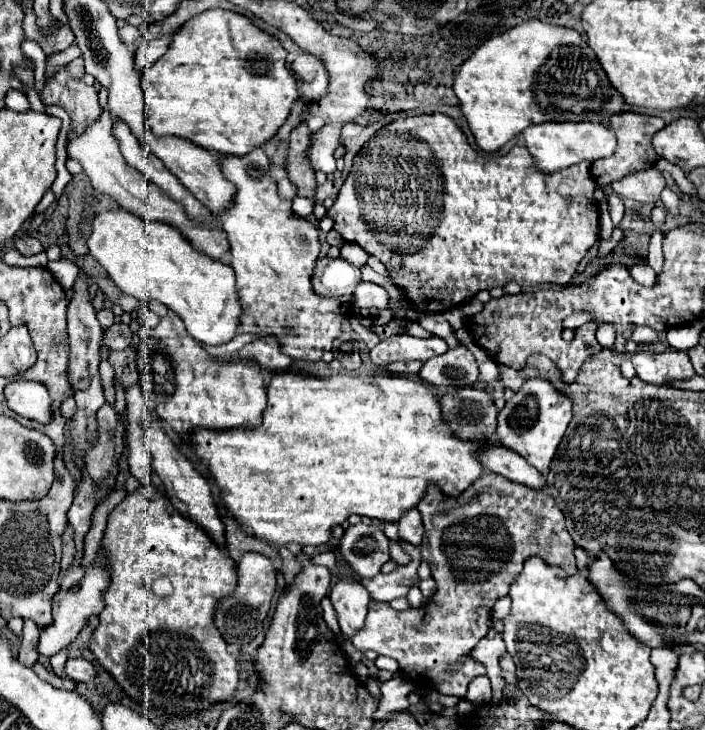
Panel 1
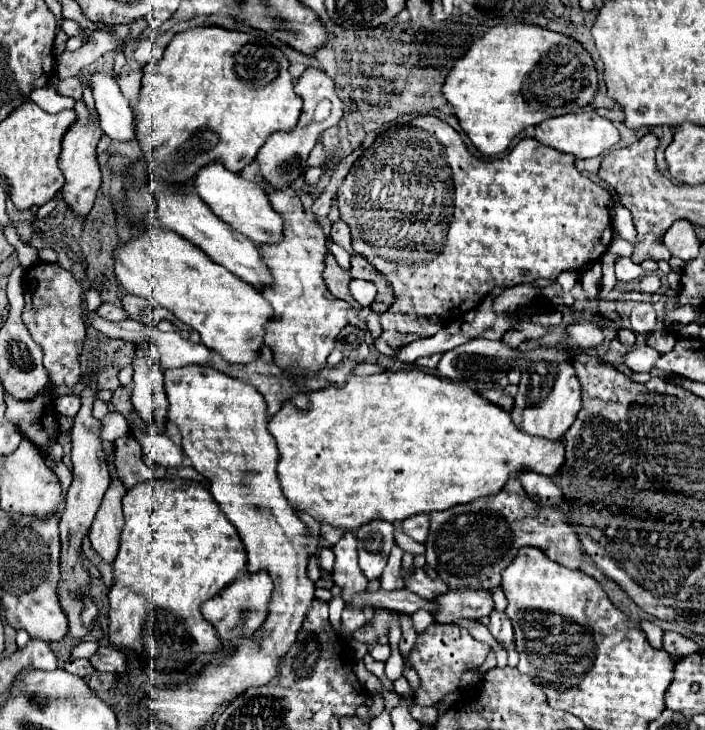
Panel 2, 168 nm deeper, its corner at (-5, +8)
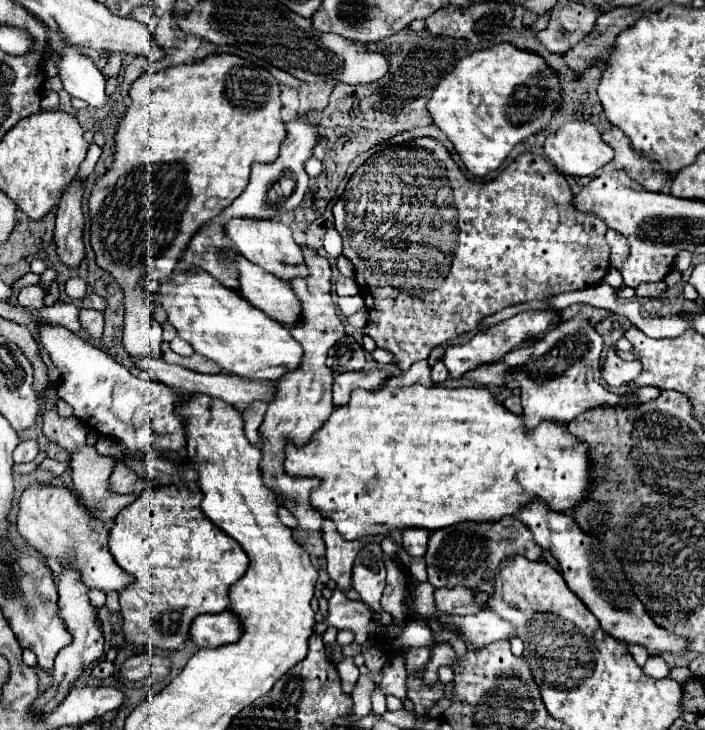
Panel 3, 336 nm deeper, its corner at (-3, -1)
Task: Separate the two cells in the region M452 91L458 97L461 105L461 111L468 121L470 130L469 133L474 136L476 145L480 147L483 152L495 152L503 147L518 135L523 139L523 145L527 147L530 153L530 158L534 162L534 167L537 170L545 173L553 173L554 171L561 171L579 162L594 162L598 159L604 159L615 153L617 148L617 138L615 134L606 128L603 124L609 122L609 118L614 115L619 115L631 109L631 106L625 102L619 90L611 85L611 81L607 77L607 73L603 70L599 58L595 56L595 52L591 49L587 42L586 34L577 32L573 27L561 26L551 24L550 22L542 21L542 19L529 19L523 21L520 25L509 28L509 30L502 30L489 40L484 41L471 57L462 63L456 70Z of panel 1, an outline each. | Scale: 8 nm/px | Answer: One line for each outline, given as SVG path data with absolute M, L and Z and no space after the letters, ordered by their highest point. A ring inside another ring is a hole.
M529 19L502 30L484 41L456 70L452 91L468 121L469 133L483 152L495 152L531 125L555 122L608 123L609 118L631 109L619 90L611 85L599 58L587 42L586 34L573 27Z
M555 122L531 125L522 131L523 145L537 170L545 173L561 171L579 162L594 162L615 153L617 138L603 124L597 122Z

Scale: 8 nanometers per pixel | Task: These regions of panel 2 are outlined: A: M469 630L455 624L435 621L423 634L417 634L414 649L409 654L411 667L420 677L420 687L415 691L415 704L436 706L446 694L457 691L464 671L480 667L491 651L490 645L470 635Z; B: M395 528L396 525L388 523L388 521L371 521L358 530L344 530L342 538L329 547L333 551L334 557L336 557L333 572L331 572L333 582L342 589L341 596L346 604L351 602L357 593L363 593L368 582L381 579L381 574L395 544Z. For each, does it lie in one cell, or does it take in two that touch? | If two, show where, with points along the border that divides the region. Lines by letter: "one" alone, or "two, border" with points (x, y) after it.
A: one
B: two, border (355, 530), (357, 564), (359, 571), (369, 581)

